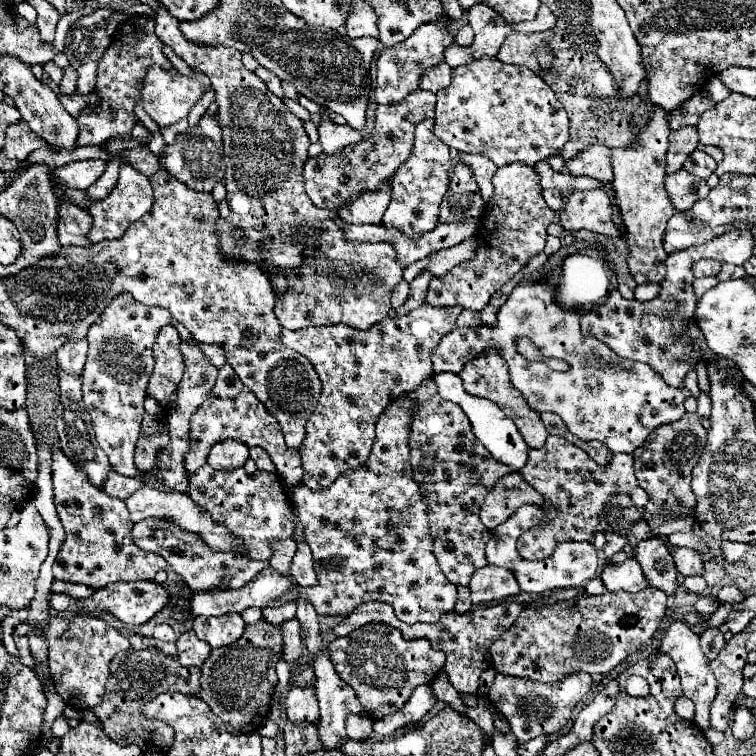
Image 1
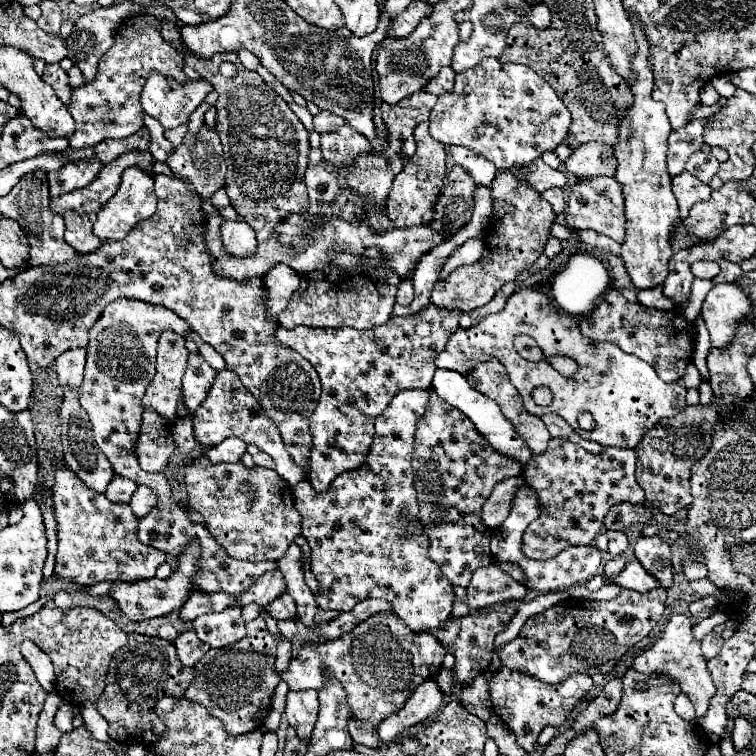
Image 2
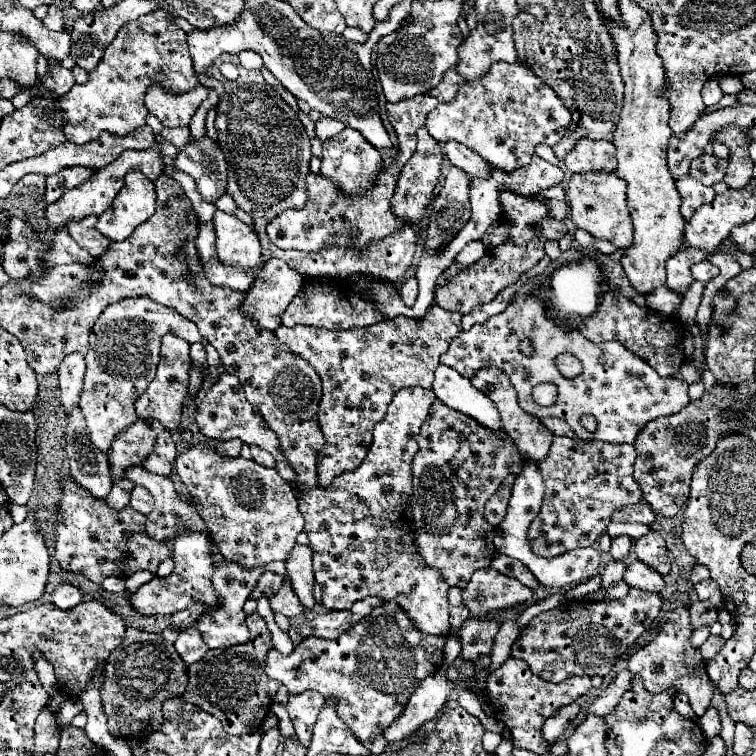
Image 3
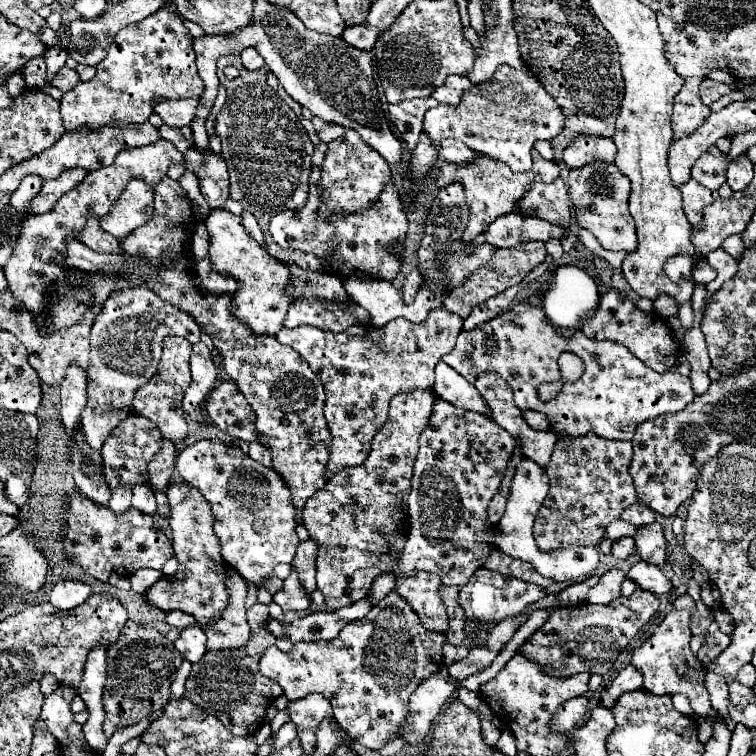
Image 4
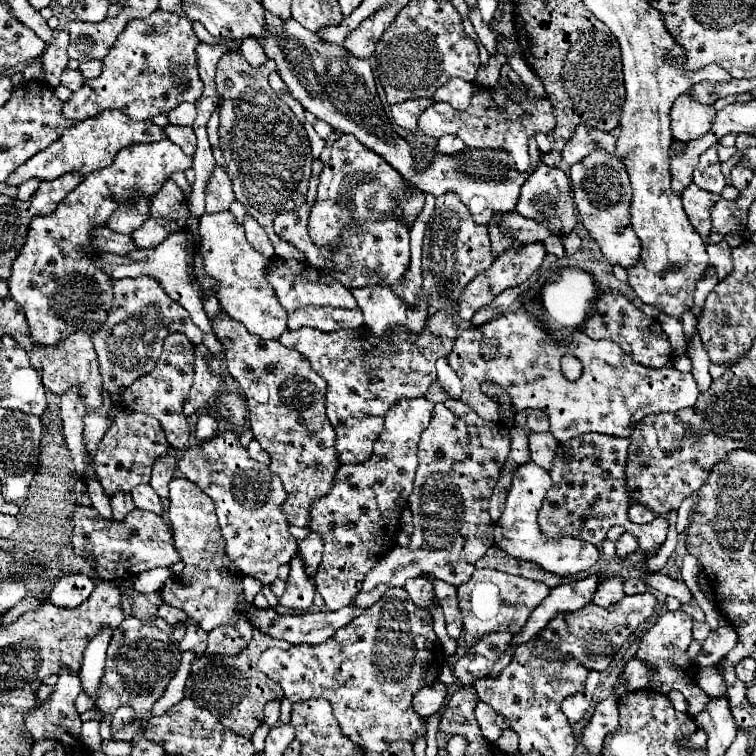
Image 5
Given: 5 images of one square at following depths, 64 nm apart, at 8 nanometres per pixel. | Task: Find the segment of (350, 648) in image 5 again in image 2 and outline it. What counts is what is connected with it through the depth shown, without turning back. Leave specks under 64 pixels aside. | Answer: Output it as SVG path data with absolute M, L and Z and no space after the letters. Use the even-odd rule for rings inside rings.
M378 614L368 618L366 622L362 622L360 626L356 626L352 632L348 632L348 636L340 636L336 640L328 640L324 644L315 642L304 643L297 651L294 658L291 658L288 666L288 672L282 674L282 680L288 682L288 688L292 691L314 689L316 691L324 685L324 676L322 668L330 666L330 670L336 674L336 678L342 682L342 686L346 688L348 696L356 698L356 708L352 708L352 718L364 722L364 724L372 724L374 728L388 718L390 714L398 712L408 696L412 696L412 692L428 678L434 678L444 662L444 648L440 646L440 642L432 636L432 634L414 634L398 616L386 616L386 614Z

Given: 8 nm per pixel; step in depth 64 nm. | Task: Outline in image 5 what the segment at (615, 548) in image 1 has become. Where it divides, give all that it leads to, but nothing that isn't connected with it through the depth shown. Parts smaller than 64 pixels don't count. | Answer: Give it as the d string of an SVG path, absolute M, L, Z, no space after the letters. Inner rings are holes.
M624 532L616 540L616 556L624 558L624 556L630 556L632 552L636 552L636 550L638 550L638 542L636 542L636 538L630 532Z

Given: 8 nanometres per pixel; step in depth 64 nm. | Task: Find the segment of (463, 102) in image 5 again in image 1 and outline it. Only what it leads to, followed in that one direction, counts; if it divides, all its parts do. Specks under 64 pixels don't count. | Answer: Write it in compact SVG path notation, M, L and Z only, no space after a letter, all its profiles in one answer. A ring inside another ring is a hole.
M446 62L436 64L436 68L428 68L428 72L424 72L424 76L420 78L420 88L430 92L438 92L440 88L446 88L450 84L450 72L452 68Z

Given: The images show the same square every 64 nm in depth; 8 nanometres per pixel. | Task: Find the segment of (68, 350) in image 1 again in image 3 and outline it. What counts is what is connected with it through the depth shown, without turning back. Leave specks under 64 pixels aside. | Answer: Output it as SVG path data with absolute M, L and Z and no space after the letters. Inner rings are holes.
M74 352L62 360L58 382L60 382L64 410L70 410L74 404L80 402L80 392L84 384L84 356L82 354Z

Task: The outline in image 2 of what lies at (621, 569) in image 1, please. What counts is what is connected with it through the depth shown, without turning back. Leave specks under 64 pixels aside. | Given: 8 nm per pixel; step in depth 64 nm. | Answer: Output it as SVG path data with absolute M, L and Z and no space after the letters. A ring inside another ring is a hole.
M638 560L628 562L624 566L624 570L618 576L614 576L610 582L618 584L622 588L628 588L628 590L636 590L636 592L648 592L658 586L656 578L652 574L648 574Z

